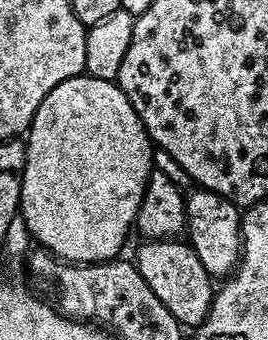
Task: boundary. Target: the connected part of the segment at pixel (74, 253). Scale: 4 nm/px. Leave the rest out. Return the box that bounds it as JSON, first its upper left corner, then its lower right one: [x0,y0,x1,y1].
[19,73,154,263]

